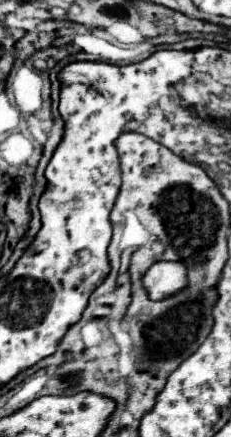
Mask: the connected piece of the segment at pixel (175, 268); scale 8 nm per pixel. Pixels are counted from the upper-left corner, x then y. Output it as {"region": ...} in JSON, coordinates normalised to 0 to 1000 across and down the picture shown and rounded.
{"region":[[[688,597],[636,620],[619,652],[654,686],[693,689],[810,654],[810,613],[792,602]]]}

